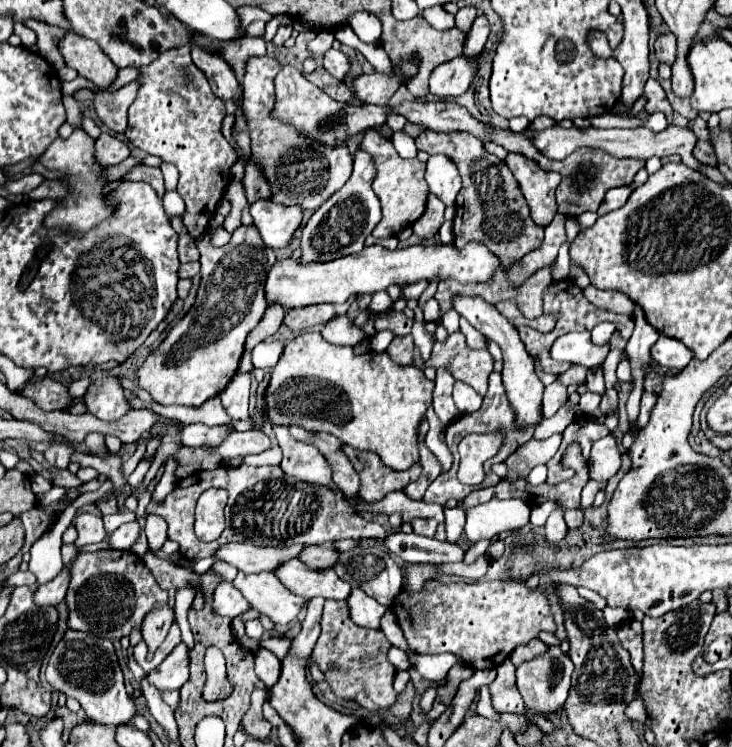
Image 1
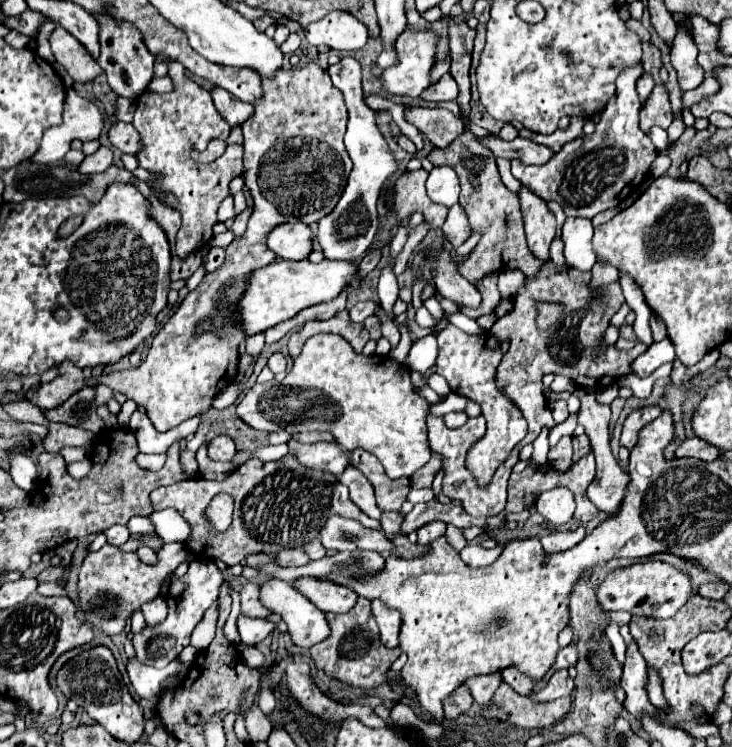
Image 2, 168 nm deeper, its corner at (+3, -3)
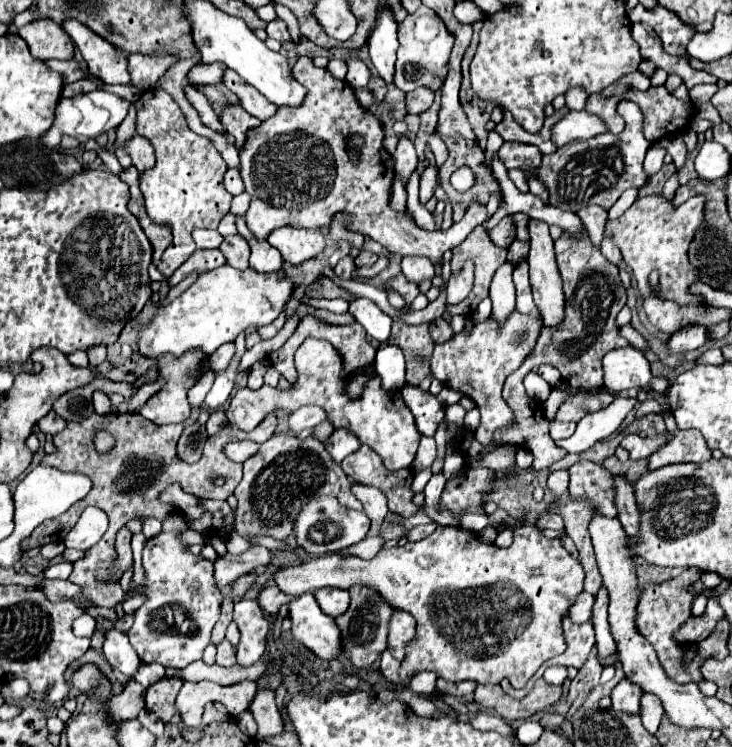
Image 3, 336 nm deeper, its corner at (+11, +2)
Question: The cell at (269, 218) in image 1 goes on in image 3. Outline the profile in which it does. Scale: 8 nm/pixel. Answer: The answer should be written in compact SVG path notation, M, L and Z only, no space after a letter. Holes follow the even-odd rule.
M280 227L274 229L266 241L276 247L284 261L298 265L310 257L316 257L324 249L324 237L320 229L298 229L298 227Z

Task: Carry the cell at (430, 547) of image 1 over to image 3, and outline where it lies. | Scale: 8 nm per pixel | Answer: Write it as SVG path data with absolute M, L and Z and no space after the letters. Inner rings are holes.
M320 497L320 499L310 499L300 515L296 517L296 543L298 547L306 549L312 555L324 555L324 553L338 553L344 547L350 547L354 543L360 543L370 529L370 521L362 515L362 511L346 509L342 507L334 497Z

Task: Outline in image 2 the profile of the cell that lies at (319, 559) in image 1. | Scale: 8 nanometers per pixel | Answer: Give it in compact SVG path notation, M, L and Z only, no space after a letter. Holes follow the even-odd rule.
M298 548L282 550L276 554L276 564L282 564L282 566L304 566L308 562L310 562L310 558Z

